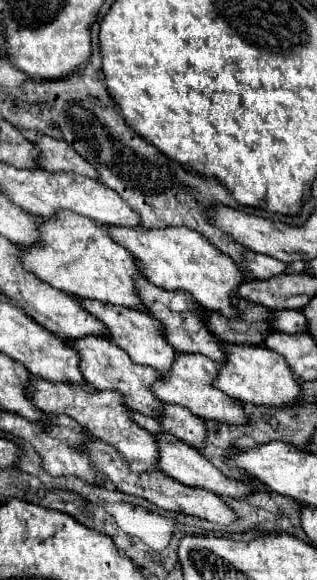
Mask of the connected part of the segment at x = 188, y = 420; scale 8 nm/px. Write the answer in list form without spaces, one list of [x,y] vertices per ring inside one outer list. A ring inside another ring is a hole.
[[[163,404],[163,415],[161,420],[159,420],[159,426],[165,432],[173,434],[179,440],[185,440],[191,446],[203,446],[203,442],[205,442],[203,420],[193,416],[187,408]]]

